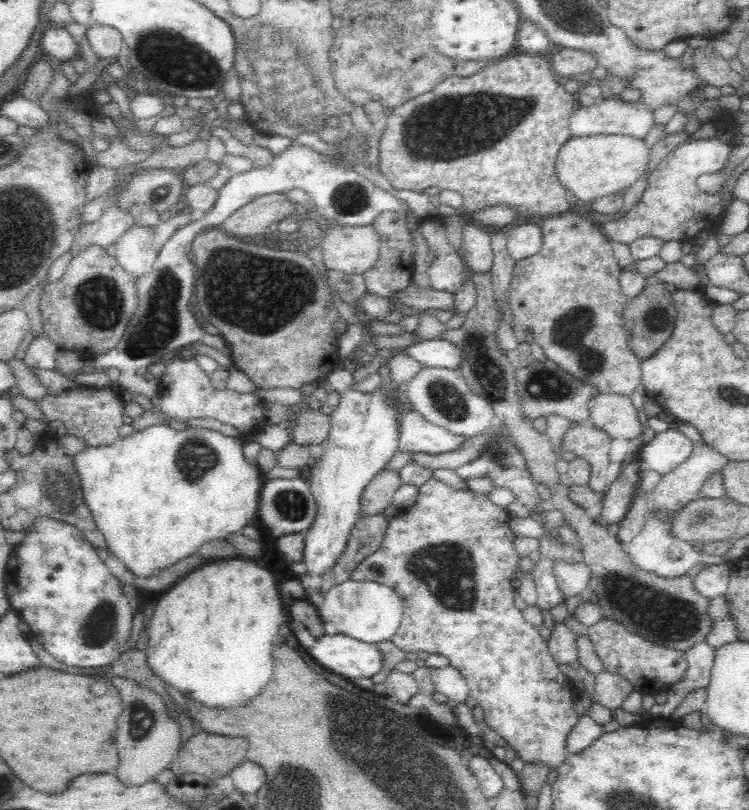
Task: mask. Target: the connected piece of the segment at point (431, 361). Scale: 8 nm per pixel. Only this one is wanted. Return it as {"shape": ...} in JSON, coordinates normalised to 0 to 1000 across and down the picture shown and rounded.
{"shape":[[[571,419],[553,422],[546,428],[539,428],[534,435],[550,441],[565,453],[585,453],[609,456],[617,444],[617,436],[609,426],[593,419]]]}

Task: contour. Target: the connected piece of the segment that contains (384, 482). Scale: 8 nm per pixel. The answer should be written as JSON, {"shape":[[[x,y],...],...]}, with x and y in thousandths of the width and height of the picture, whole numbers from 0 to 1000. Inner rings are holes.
{"shape":[[[529,580],[509,581],[485,605],[482,612],[482,636],[486,640],[510,635],[525,622],[525,612],[537,599]]]}

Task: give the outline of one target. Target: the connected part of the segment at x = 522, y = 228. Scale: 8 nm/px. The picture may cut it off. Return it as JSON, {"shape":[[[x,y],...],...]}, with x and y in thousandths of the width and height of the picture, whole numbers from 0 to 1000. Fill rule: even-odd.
{"shape":[[[696,273],[673,288],[677,309],[688,322],[716,314],[724,305],[725,293],[720,273]]]}

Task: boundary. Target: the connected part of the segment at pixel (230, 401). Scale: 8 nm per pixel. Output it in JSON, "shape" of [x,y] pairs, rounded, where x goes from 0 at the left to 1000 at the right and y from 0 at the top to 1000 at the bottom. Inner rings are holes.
{"shape":[[[235,443],[220,452],[211,483],[214,499],[211,510],[224,520],[250,521],[255,516],[286,516],[306,523],[318,536],[344,535],[356,525],[352,515],[354,496],[342,490],[338,483],[318,485],[310,480],[291,481],[283,477],[278,465],[262,448],[260,443]]]}

